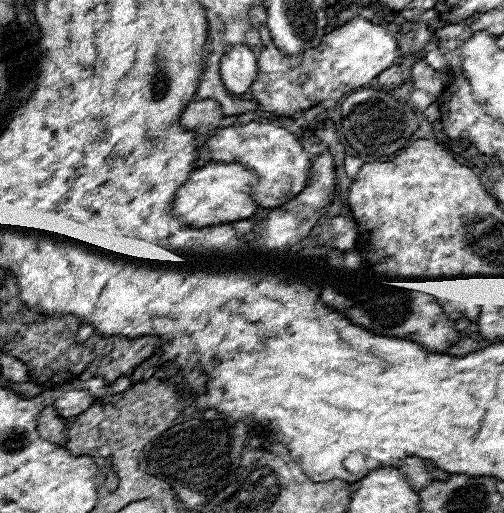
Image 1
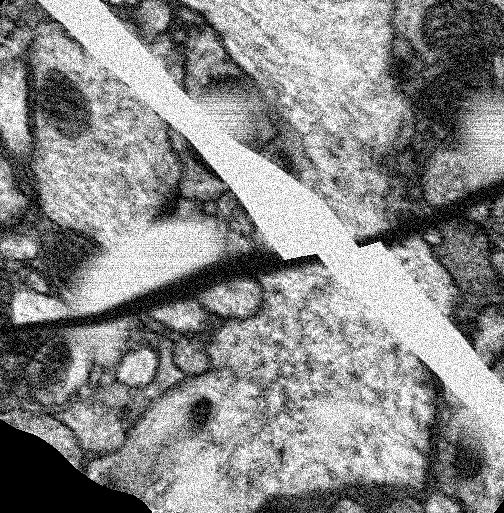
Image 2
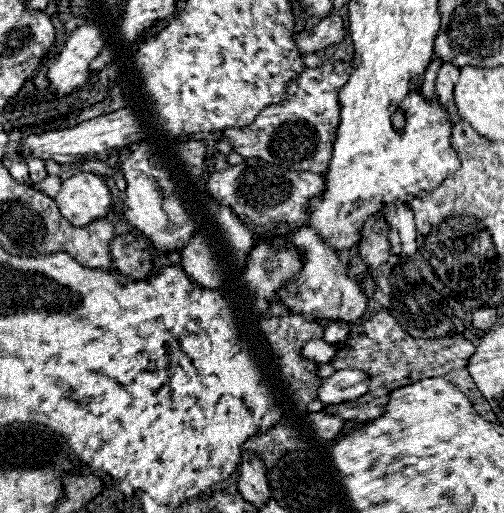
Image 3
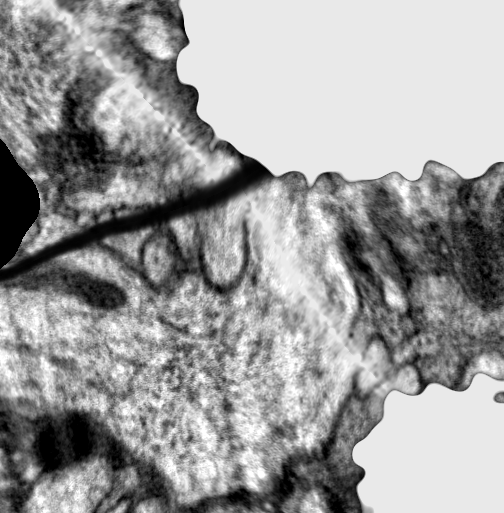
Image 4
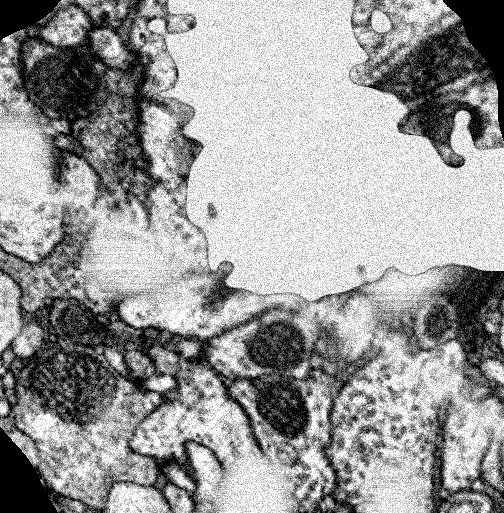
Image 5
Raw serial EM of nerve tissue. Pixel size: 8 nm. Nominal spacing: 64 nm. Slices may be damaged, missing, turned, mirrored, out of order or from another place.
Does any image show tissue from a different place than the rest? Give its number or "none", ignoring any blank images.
none

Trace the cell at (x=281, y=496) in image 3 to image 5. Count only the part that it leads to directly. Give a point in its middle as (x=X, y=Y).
(x=66, y=83)

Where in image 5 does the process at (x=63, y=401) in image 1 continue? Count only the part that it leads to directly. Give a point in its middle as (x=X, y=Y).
(x=77, y=181)

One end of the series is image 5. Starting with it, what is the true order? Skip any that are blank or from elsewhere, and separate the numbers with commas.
5, 3, 4, 2, 1

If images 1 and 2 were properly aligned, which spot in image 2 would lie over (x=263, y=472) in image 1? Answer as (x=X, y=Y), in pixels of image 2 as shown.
(x=433, y=31)

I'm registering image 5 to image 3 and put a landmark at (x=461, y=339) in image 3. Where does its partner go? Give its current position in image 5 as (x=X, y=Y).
(x=39, y=314)

